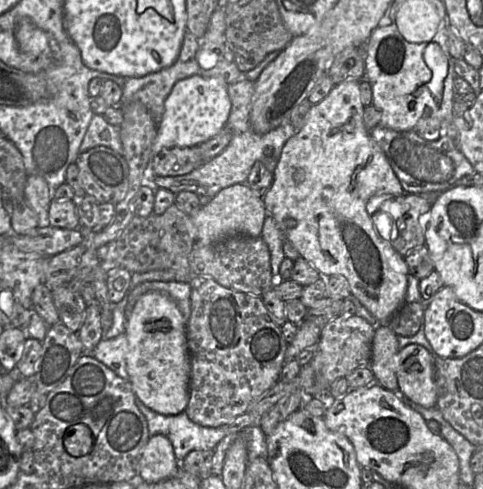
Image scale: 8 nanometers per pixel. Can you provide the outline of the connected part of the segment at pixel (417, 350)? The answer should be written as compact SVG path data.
M409 344L395 356L398 390L412 402L433 408L437 402L434 357L419 344Z

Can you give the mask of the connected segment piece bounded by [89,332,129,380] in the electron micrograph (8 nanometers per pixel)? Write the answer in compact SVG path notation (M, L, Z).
M124 332L112 339L101 340L89 354L115 372L119 377L128 380L126 369L128 349L128 339Z

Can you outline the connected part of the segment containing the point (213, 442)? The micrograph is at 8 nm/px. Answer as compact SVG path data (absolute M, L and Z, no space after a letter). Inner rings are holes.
M137 397L138 409L144 415L150 436L164 435L172 444L175 458L182 462L192 450L213 450L227 434L220 427L201 426L189 419L185 412L163 415L145 406Z

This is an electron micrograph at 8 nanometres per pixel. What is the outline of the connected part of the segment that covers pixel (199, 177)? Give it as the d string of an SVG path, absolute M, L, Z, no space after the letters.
M245 76L227 86L228 96L231 100L231 112L226 126L232 132L232 139L222 152L205 161L190 173L178 176L153 176L149 174L146 182L154 189L166 188L174 194L181 191L194 192L202 201L207 202L223 188L233 184L246 183L251 168L257 161L262 162L269 171L274 172L285 143L296 133L296 129L290 122L286 122L265 134L255 133L250 125L254 87L255 83Z

